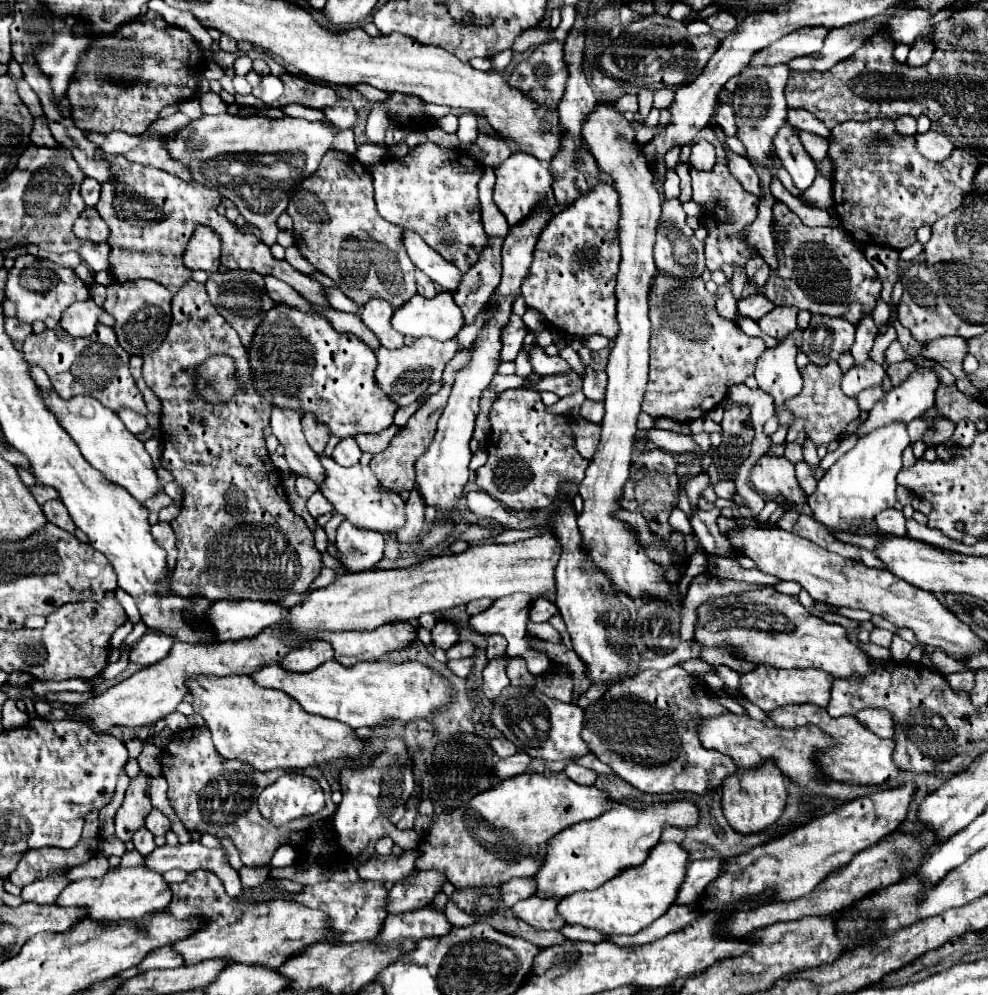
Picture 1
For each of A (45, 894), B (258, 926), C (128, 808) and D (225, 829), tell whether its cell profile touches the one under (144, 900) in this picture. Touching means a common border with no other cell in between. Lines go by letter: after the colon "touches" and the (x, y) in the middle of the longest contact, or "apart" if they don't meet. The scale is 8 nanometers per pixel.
A: touches (60, 892)
B: touches (170, 899)
C: apart
D: apart

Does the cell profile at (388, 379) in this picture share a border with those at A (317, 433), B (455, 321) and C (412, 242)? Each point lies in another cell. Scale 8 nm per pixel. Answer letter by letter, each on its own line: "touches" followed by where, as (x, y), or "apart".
A: apart
B: touches (436, 339)
C: apart

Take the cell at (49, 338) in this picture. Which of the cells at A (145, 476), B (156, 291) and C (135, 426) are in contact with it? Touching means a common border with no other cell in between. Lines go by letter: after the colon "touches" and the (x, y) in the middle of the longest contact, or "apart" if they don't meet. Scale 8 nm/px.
A: touches (86, 395)
B: touches (120, 343)
C: touches (133, 411)

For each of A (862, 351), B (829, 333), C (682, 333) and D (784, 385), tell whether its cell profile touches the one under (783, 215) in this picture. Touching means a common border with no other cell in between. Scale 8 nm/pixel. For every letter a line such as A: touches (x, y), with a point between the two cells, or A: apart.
A: touches (862, 318)
B: touches (836, 316)
C: apart
D: apart

